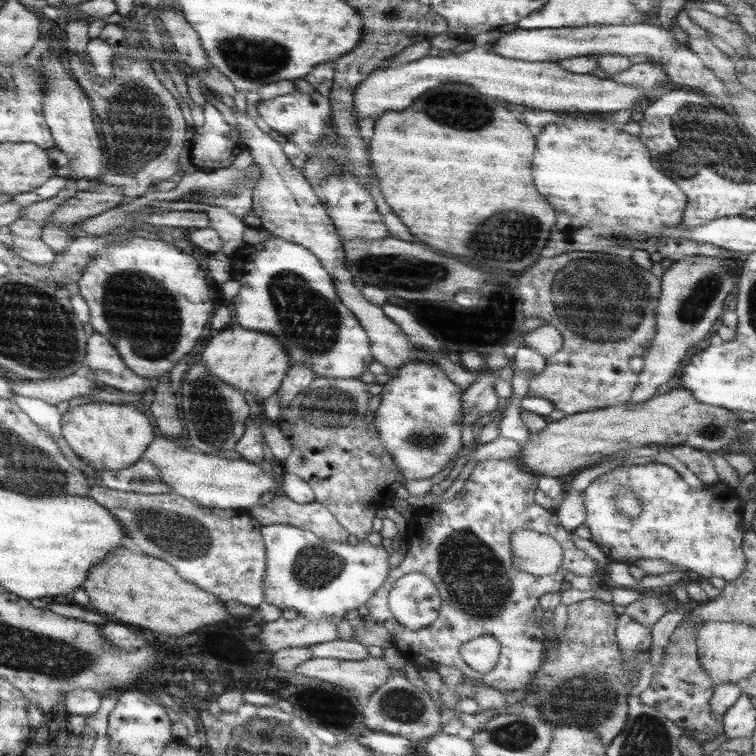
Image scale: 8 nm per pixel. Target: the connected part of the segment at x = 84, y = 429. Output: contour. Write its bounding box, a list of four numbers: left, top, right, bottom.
[60,402,156,472]

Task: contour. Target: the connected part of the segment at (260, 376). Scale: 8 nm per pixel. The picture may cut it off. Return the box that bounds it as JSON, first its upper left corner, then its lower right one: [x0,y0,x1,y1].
[199,323,290,402]

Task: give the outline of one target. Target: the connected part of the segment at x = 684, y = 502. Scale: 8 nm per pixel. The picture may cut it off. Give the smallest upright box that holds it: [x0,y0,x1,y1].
[583,461,745,583]

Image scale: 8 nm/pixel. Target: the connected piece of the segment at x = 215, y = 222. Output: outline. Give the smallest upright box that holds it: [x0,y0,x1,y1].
[204,206,245,256]

